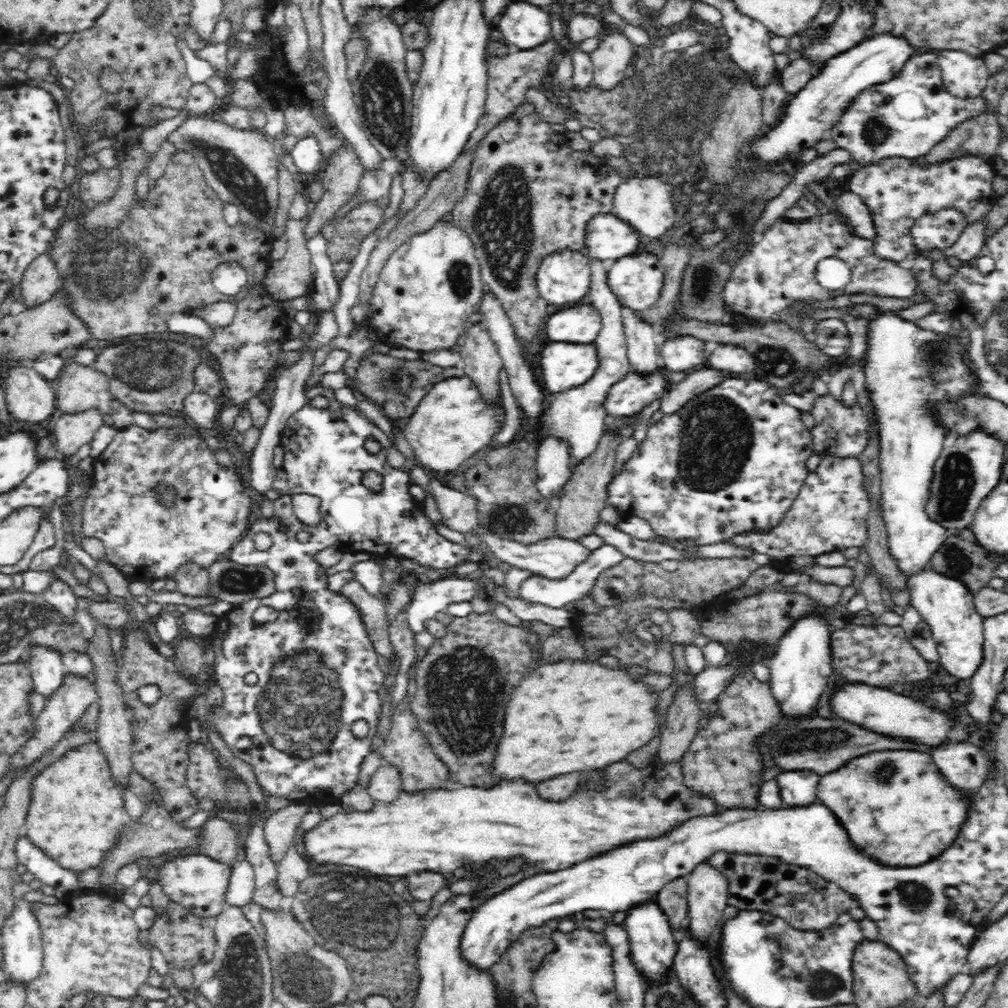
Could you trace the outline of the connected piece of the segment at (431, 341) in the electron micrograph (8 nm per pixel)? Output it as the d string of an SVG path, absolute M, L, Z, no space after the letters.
M436 223L432 230L410 236L386 258L384 268L378 274L374 285L372 298L367 304L369 314L363 325L368 329L368 333L375 334L378 340L420 354L437 350L457 350L470 325L468 318L478 311L483 283L474 249L466 233L454 225Z

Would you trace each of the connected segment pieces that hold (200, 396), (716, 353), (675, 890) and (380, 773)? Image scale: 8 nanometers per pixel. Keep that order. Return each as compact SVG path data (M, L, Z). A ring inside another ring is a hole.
M194 389L184 398L182 410L200 427L213 428L220 411L214 401L214 396L209 393Z
M714 345L710 351L708 365L718 371L727 370L737 376L748 375L758 366L750 354L741 347Z
M682 877L666 883L655 896L654 902L666 915L666 922L677 929L685 925L687 918L687 882Z
M383 763L369 780L368 794L374 802L392 804L403 791L400 769L392 764Z

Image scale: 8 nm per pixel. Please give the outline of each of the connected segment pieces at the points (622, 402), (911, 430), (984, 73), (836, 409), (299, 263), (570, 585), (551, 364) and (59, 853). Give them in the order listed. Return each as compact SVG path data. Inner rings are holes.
M661 370L656 371L650 378L642 378L632 371L610 386L602 407L606 414L615 417L628 417L643 405L649 405L661 394L664 396L669 386L662 376Z
M883 312L873 318L872 342L865 366L865 384L872 389L879 420L880 433L880 469L881 474L881 518L888 536L888 553L896 562L896 570L902 574L902 579L912 579L914 575L921 574L929 569L934 553L950 534L940 525L930 521L928 515L922 510L923 501L926 500L930 476L933 472L935 461L943 446L942 430L934 426L934 419L926 415L923 410L924 400L930 396L942 396L942 392L963 392L974 390L977 386L976 377L972 369L964 360L964 351L967 349L953 340L943 338L941 334L924 330L915 323L899 319L894 312Z
M938 49L945 87L952 93L981 93L988 82L989 70L982 57L959 50Z
M830 395L818 398L811 410L816 424L812 429L814 450L821 454L840 453L841 456L859 456L868 440L868 421L864 411L858 406L844 407L841 400L835 401Z
M312 204L308 207L306 214L301 220L295 220L289 216L286 219L284 230L278 237L286 240L287 251L282 259L274 260L269 264L269 268L266 270L265 277L261 283L277 303L306 295L312 286L310 272L311 254L306 246L306 227L312 214L314 214Z
M605 544L599 549L593 550L590 560L583 565L577 566L572 574L564 578L546 578L541 574L532 573L528 578L524 578L520 584L516 586L516 596L528 602L538 602L538 604L545 604L550 608L562 608L568 602L574 602L579 598L584 598L588 590L594 584L594 578L598 576L598 572L606 566L612 566L618 562L622 562L626 558L625 554L618 550L615 546Z
M554 342L540 354L540 378L551 393L585 384L597 367L596 350L591 343Z
M95 741L72 749L37 776L25 834L34 846L66 871L80 874L101 866L102 858L114 848L114 842L118 844L120 832L131 823L124 810L121 790Z

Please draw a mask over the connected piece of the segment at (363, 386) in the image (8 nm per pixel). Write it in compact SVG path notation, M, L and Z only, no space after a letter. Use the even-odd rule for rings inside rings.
M390 355L372 356L362 362L357 370L357 379L351 383L351 386L360 397L365 397L380 406L388 418L402 421L414 412L415 406L423 398L424 393L429 392L434 384L448 378L464 376L461 364L453 368L440 368L422 359L404 361L392 358Z

